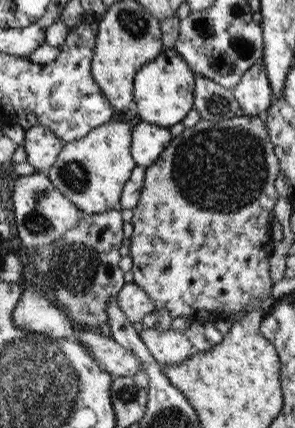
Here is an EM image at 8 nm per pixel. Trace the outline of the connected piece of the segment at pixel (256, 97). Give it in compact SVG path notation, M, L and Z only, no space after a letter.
M262 60L255 62L242 75L240 82L233 88L233 93L242 114L249 117L258 117L266 112L274 100L274 94L270 90L270 78L268 78Z

